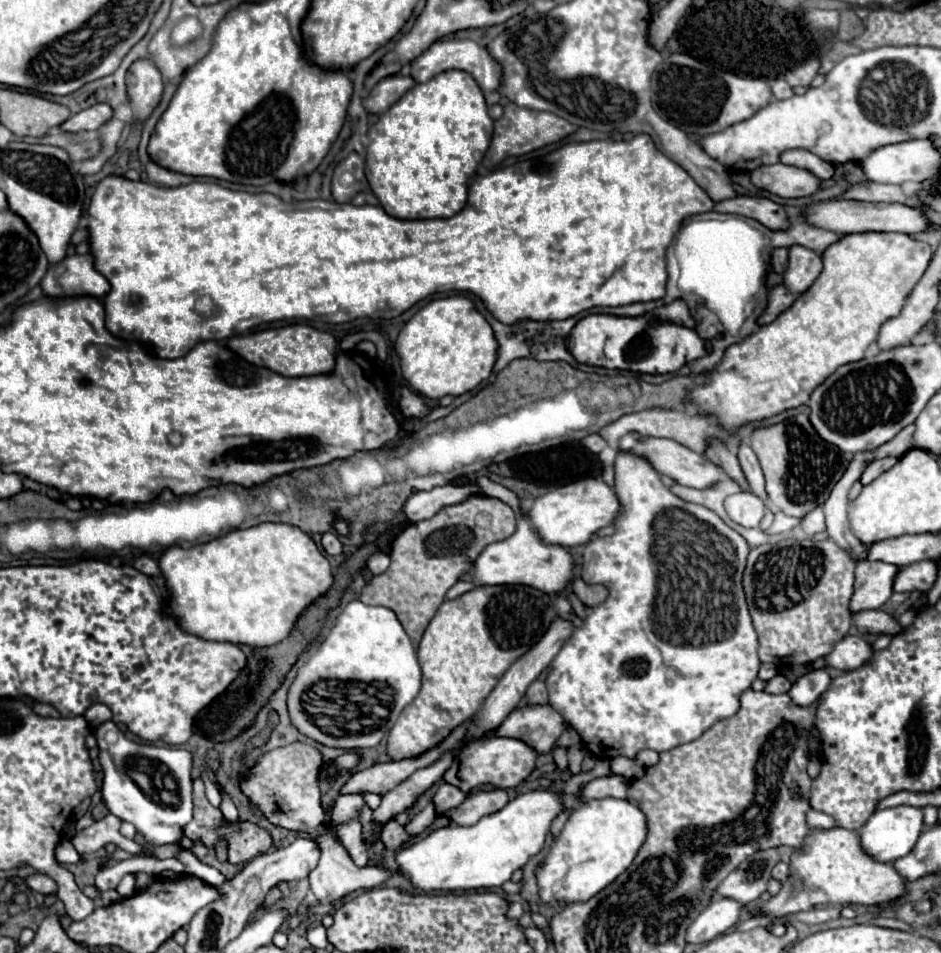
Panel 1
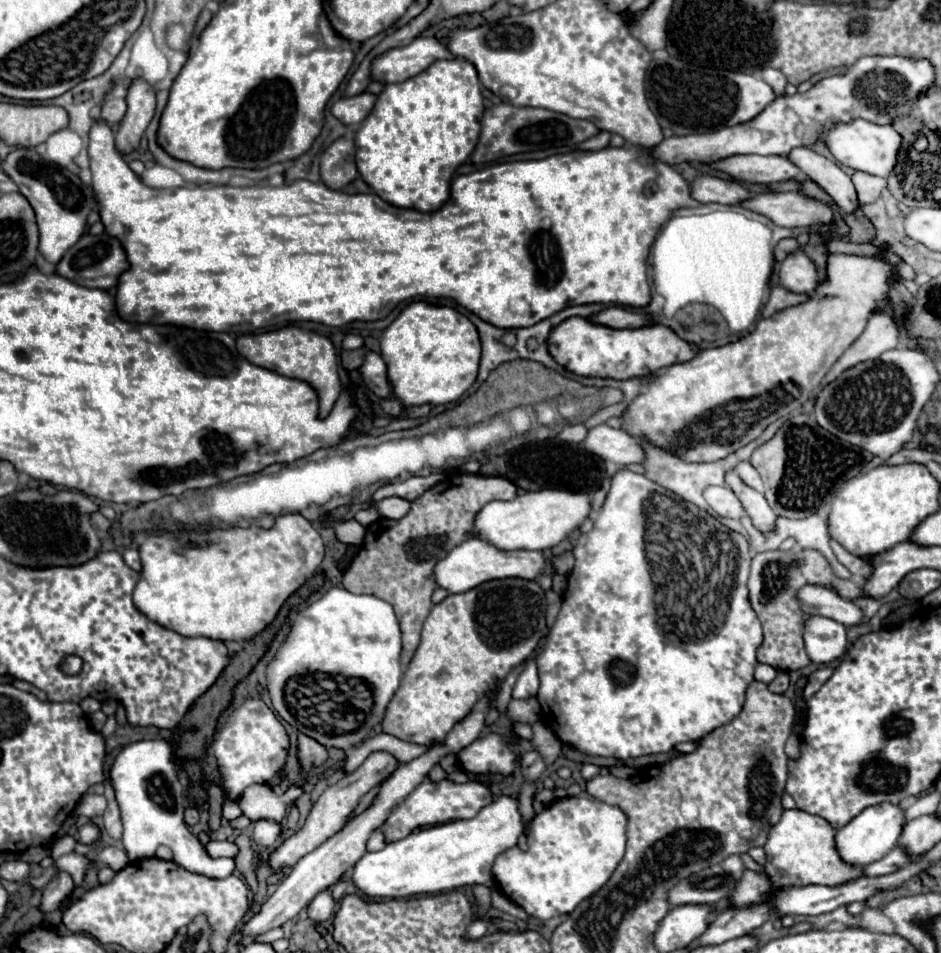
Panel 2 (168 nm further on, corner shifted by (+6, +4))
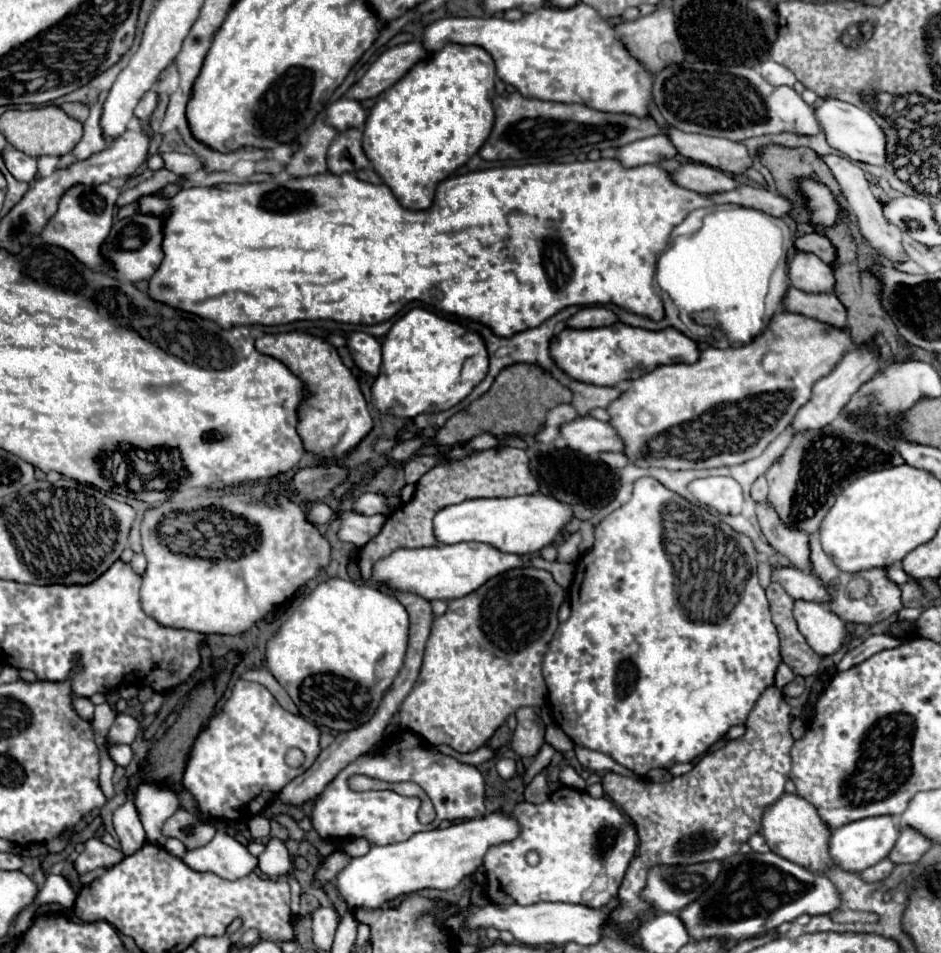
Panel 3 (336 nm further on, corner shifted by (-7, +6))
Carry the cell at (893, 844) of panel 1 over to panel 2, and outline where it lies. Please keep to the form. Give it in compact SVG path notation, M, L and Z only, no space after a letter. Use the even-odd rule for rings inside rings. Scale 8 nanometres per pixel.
M876 804L872 808L864 808L860 816L852 818L844 828L836 832L836 848L842 860L854 866L868 866L880 858L884 858L900 840L900 832L904 828L904 810L898 804Z

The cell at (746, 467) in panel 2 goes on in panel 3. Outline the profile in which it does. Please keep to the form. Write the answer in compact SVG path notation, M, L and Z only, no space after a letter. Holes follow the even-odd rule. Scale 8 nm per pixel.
M763 476L757 478L757 482L753 484L751 498L753 498L753 502L763 502L767 498L767 480Z

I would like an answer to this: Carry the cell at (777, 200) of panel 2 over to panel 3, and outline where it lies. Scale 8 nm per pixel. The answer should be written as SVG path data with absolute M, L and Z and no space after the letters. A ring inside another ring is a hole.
M739 186L737 190L729 190L729 192L707 194L707 198L715 206L719 206L719 204L737 204L737 206L767 212L771 216L783 216L783 214L789 214L789 210L791 210L791 204L785 198L781 198L777 192L757 188L757 186Z

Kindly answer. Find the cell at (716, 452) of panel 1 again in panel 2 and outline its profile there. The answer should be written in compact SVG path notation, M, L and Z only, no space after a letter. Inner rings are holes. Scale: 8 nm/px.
M728 470L726 472L726 484L740 498L740 502L744 504L744 508L746 508L746 512L752 518L752 522L754 522L756 528L760 528L760 530L774 528L776 514L772 512L772 508L768 506L766 498L760 492L756 492L754 488L748 488L734 470Z

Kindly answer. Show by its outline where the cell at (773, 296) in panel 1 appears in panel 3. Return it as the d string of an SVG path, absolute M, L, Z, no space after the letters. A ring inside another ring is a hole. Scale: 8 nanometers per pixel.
M789 288L783 298L783 308L787 312L803 314L817 322L825 322L839 330L847 330L847 310L841 300L831 294L807 294L797 288Z

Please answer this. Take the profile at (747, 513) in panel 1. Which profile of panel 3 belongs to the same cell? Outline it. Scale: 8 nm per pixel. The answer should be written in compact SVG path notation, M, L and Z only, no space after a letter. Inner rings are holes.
M729 476L697 478L689 484L689 492L701 506L713 508L719 514L739 514L743 508L741 486Z

